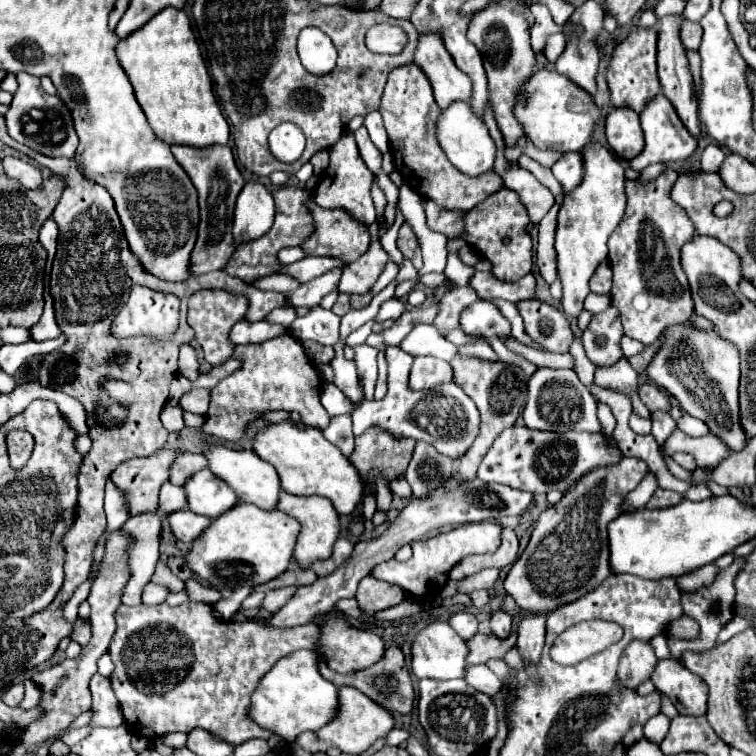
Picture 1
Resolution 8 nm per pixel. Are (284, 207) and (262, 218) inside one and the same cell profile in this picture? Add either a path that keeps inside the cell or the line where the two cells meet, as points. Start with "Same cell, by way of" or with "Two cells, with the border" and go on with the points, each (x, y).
Two cells, with the border (236, 246), (241, 246), (246, 242), (252, 242), (252, 240), (261, 238), (273, 226), (275, 218), (275, 202), (272, 196), (272, 192)

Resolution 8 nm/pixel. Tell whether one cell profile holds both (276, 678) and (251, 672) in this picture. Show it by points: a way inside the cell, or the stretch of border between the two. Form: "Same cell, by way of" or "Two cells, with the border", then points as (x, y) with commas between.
Two cells, with the border (250, 713), (251, 695), (257, 690), (262, 676), (265, 676), (266, 672), (269, 672), (270, 668), (273, 668), (279, 659), (303, 649)

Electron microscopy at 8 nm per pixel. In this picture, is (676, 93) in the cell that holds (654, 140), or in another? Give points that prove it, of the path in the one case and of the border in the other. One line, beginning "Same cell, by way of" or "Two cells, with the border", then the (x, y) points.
Two cells, with the border (662, 94), (671, 102), (683, 125), (697, 139)

